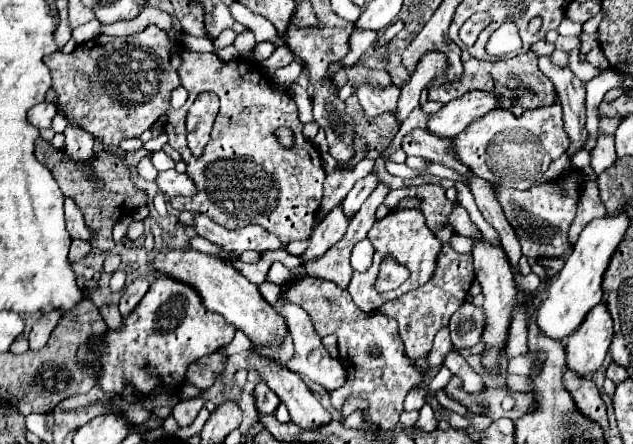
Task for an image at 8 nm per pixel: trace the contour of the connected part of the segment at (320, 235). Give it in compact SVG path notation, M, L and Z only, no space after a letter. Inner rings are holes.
M339 206L335 210L331 210L327 214L327 218L319 226L315 226L315 230L311 234L311 244L305 250L305 254L301 256L301 262L305 264L309 260L321 258L333 244L337 244L343 238L347 224L349 224L349 220L343 220L343 212L339 212Z

